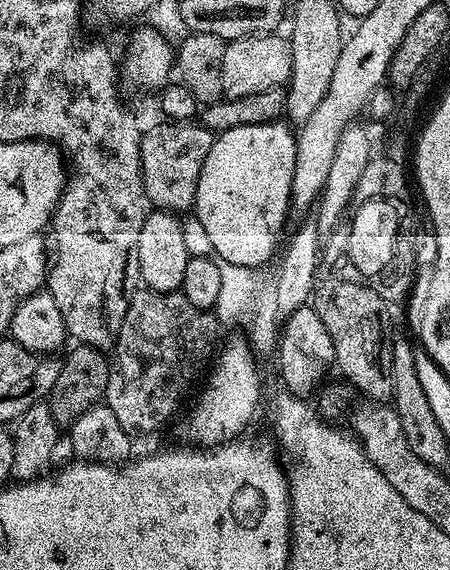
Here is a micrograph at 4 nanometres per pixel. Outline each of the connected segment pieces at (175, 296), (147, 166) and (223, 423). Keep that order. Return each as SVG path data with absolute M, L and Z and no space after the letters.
M179 290L163 294L139 291L131 293L126 318L122 318L122 326L116 331L116 342L110 349L112 360L110 356L108 379L102 389L107 406L129 434L152 432L159 424L167 422L168 407L172 404L167 392L172 376L196 376L200 371L203 373L214 356L212 347L216 344L216 331L222 328L220 320L211 311L203 312L196 306L190 306Z
M160 122L157 128L152 128L140 137L140 174L144 187L144 199L153 209L163 210L173 214L181 214L193 207L196 195L196 179L206 154L210 150L213 133L196 122Z
M241 338L226 341L224 353L219 356L220 353L207 373L208 385L205 386L204 393L197 398L196 405L184 424L185 434L196 446L227 444L230 440L243 437L244 427L251 422L252 415L260 404L260 372L256 369L256 356L248 340Z

